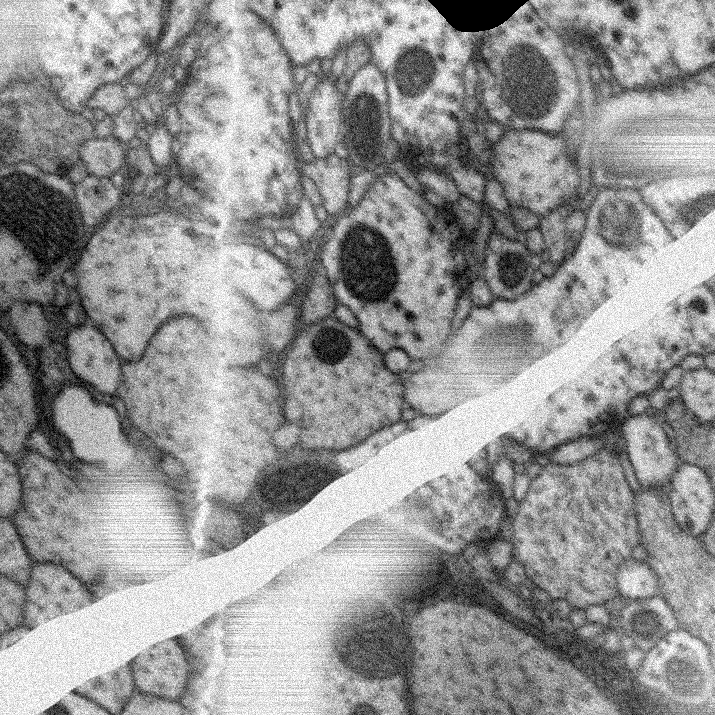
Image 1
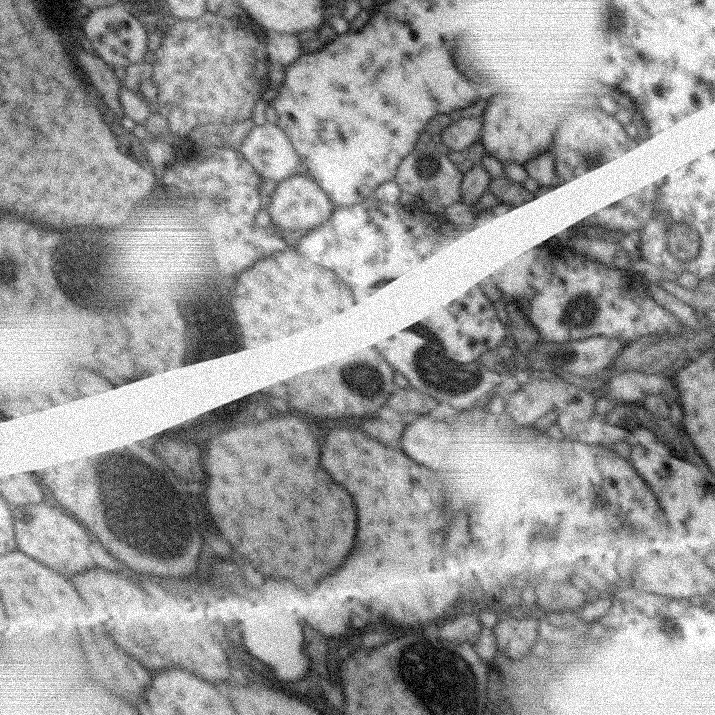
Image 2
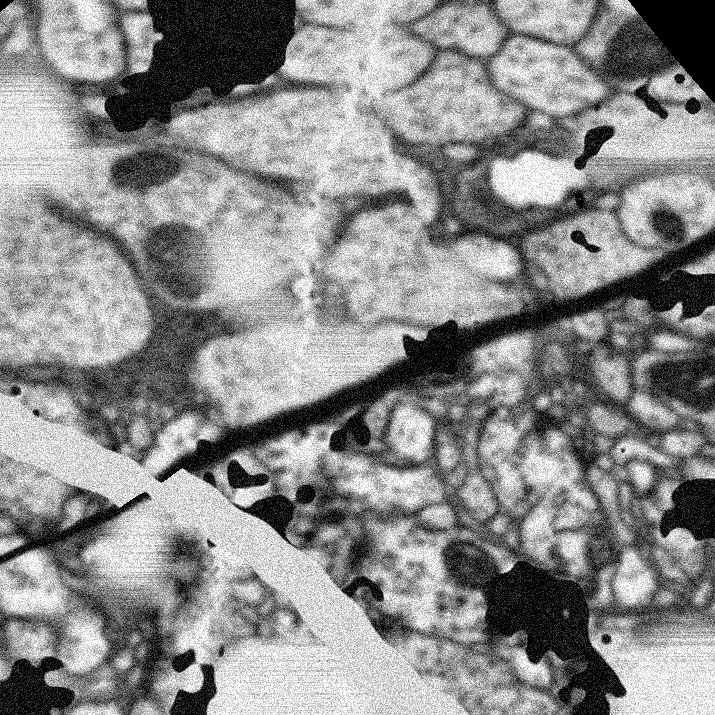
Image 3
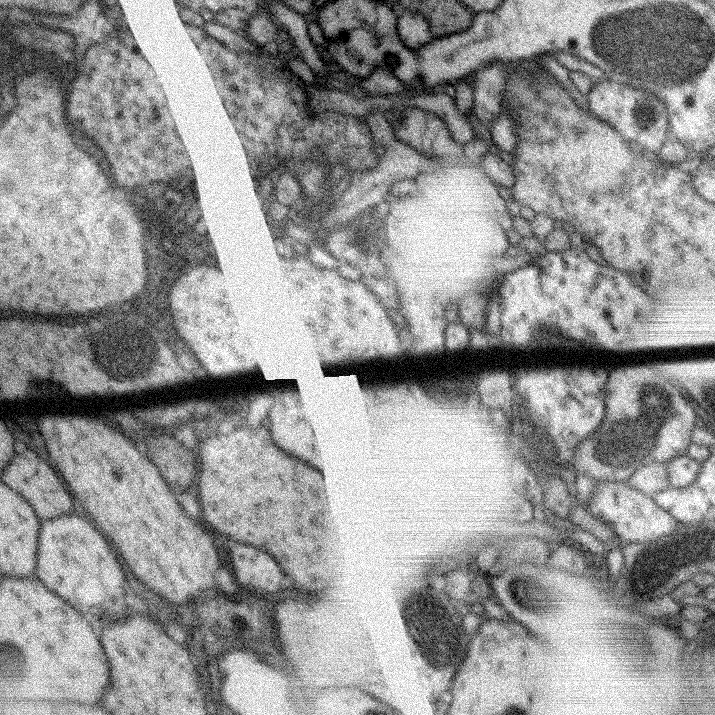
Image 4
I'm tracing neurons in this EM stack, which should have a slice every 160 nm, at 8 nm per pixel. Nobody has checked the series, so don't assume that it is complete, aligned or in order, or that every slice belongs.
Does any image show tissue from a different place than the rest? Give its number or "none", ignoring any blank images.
none

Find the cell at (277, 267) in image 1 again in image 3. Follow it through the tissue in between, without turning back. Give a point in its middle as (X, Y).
(411, 433)

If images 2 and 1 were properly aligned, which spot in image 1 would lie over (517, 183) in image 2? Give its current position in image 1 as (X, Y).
(497, 165)

